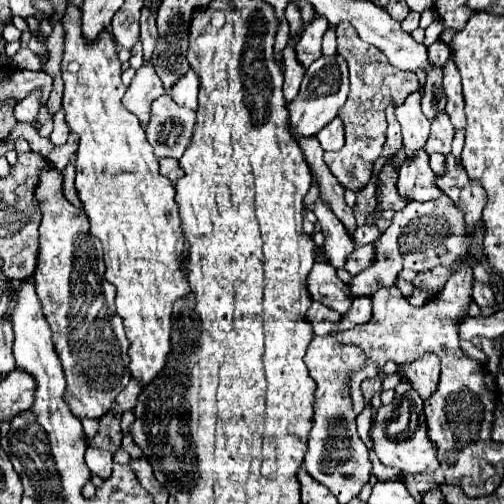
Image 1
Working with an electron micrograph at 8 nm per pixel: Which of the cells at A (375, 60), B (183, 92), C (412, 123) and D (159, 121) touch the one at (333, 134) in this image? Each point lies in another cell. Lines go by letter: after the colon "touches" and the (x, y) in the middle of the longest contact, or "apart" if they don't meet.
A: touches (344, 136)
B: apart
C: apart
D: apart

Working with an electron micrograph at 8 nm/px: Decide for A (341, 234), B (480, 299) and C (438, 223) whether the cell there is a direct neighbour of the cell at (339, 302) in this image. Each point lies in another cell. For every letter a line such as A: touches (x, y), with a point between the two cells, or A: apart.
A: touches (330, 263)
B: apart
C: touches (350, 291)

